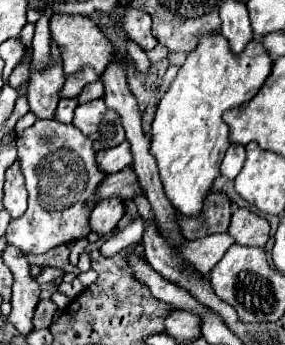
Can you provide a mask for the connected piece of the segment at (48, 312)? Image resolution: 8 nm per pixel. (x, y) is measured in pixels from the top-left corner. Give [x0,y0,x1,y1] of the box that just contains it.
[33,300,57,328]

